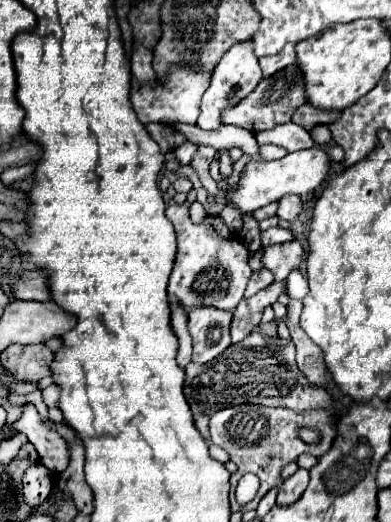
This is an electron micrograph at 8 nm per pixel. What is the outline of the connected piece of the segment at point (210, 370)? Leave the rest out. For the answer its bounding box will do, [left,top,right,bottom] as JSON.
[185,332,331,416]

